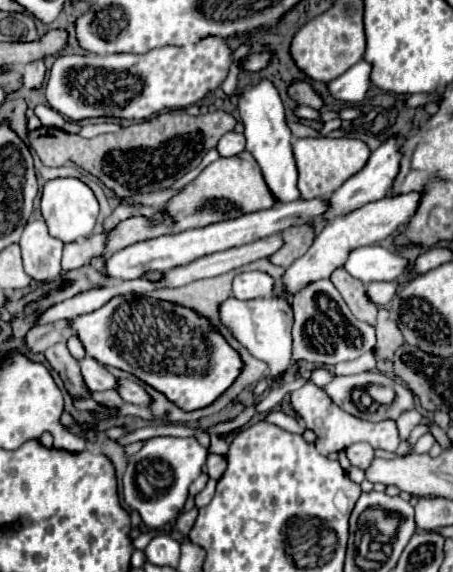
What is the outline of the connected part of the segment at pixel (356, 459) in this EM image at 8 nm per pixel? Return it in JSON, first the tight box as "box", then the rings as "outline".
{"box":[345,443,375,471],"outline":[[[353,443],[351,447],[345,449],[347,459],[351,461],[351,465],[359,467],[361,471],[367,471],[367,465],[371,465],[371,461],[375,459],[375,449],[367,443]]]}

